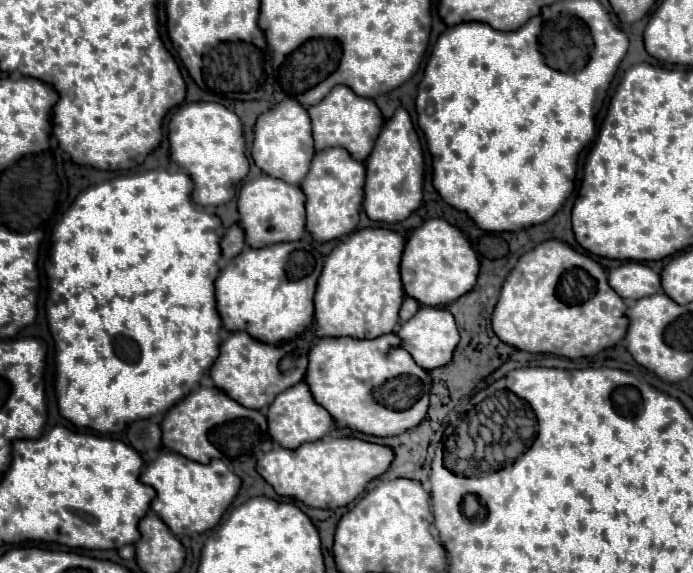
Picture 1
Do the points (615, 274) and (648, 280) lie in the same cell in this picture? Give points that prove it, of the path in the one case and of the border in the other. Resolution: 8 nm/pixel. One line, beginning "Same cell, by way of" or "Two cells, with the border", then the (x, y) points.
Same cell, by way of (638, 270)

